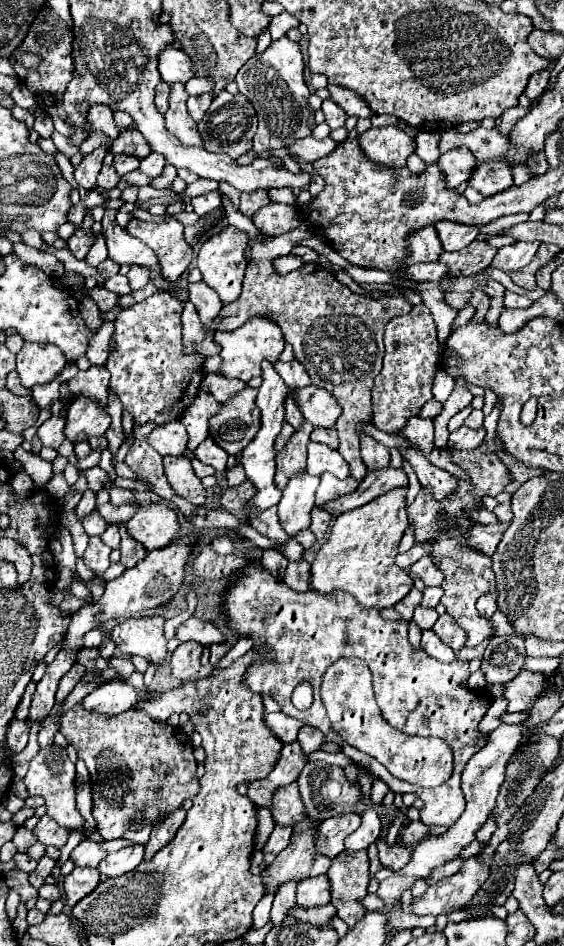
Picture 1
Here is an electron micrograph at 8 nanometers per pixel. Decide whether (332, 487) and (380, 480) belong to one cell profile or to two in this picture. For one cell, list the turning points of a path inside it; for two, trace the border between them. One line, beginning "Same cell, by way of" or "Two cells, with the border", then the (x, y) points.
Two cells, with the border (324, 507), (326, 504), (330, 504), (331, 501), (339, 500), (339, 497), (355, 492), (359, 482)

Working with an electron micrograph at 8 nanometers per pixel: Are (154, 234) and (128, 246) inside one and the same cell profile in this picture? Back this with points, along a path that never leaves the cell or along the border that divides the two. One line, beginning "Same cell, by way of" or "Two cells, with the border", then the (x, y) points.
Two cells, with the border (126, 229), (133, 237), (137, 237), (137, 239), (146, 243), (151, 249), (154, 249), (155, 255), (158, 257), (162, 267), (163, 277), (175, 282)

